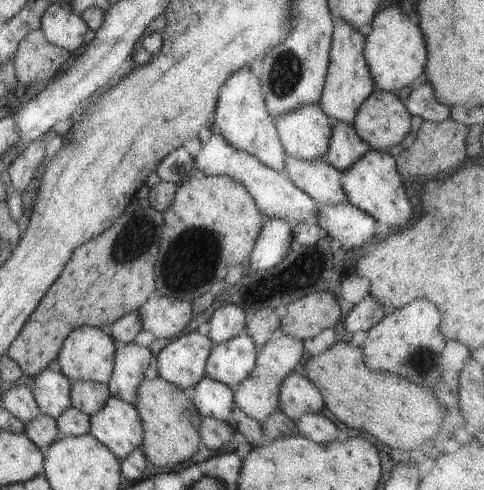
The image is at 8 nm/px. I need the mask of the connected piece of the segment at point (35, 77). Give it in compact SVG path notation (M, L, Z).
M40 27L26 33L13 56L17 82L29 85L32 81L50 80L62 70L70 55L69 50L48 42Z

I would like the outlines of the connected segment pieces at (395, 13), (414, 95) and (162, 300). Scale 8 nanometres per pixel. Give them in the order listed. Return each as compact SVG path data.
M399 5L383 7L371 22L366 35L363 53L376 90L397 94L424 74L424 66L428 60L424 36L420 28L410 22L408 15Z
M426 82L411 90L406 100L406 108L411 115L432 122L446 120L451 113L451 107L438 102L434 89Z
M158 294L150 296L137 311L139 312L143 329L152 332L155 338L166 338L166 340L182 334L193 318L193 304L190 301L173 299Z

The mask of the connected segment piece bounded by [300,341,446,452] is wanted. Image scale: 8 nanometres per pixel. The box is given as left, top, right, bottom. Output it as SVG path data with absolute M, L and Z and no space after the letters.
M336 341L316 356L308 356L300 366L305 377L320 390L325 406L346 426L372 434L394 450L420 448L442 430L445 406L434 395L435 387L406 380L388 371L373 371L365 364L363 350L344 341Z

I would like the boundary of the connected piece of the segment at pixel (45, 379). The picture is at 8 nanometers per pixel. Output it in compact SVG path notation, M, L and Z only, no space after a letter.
M50 366L34 378L32 392L40 413L57 419L70 405L72 380L62 371L56 372Z

